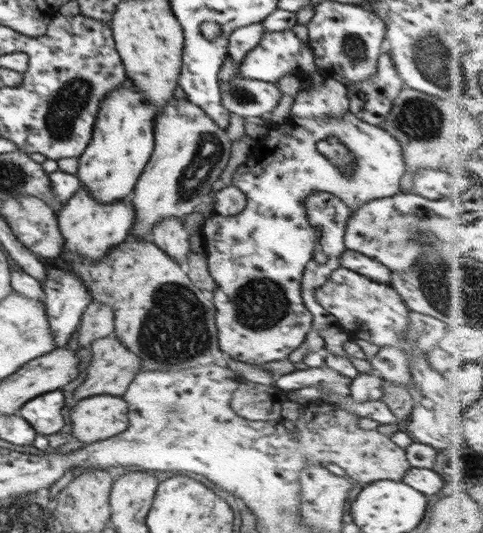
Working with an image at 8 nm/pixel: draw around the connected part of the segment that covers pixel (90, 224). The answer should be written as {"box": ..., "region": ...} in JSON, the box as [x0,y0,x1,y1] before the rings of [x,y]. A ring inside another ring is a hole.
{"box":[57,187,135,262],"region":[[[86,187],[78,189],[74,196],[57,213],[60,234],[65,240],[60,261],[68,262],[67,256],[78,255],[82,260],[101,261],[110,249],[121,245],[129,236],[135,220],[135,212],[128,200],[114,203],[95,202]]]}

